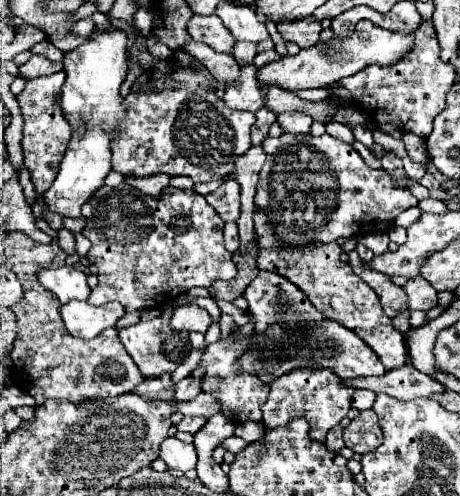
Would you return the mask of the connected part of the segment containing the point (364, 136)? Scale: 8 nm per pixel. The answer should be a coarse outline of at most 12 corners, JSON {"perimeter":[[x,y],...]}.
{"perimeter":[[353,127],[353,135],[367,149],[373,147],[371,129]]}

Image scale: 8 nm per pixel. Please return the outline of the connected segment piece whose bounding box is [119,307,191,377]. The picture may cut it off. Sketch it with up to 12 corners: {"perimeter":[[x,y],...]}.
{"perimeter":[[161,317],[119,329],[143,377],[175,371],[191,351],[189,335]]}

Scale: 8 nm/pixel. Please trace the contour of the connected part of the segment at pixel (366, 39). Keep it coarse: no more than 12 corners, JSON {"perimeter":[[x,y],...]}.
{"perimeter":[[359,21],[259,69],[263,87],[315,89],[399,63],[413,33]]}

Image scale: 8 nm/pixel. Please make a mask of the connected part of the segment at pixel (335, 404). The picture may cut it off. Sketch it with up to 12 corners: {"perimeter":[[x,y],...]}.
{"perimeter":[[293,369],[271,383],[263,427],[309,423],[323,443],[355,387],[331,369]]}

